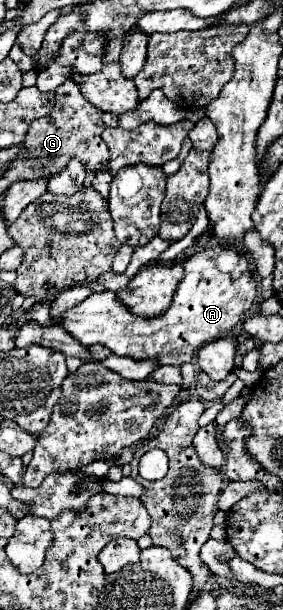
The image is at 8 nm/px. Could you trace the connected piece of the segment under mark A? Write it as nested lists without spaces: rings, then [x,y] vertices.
[[[216,245],[216,247],[204,249],[200,257],[198,257],[198,253],[196,253],[196,257],[188,257],[182,265],[184,265],[184,279],[180,281],[170,307],[162,315],[140,317],[140,315],[128,311],[128,307],[124,307],[124,303],[120,303],[116,293],[98,291],[98,293],[92,293],[88,299],[84,299],[84,303],[78,303],[74,309],[64,311],[62,327],[72,337],[76,337],[82,345],[90,347],[94,343],[100,343],[118,357],[130,357],[134,361],[154,359],[154,361],[158,361],[158,367],[162,367],[162,365],[180,367],[182,363],[192,363],[192,359],[194,359],[196,351],[200,351],[200,347],[204,347],[206,343],[212,343],[216,339],[222,339],[242,321],[242,317],[252,307],[252,301],[256,297],[256,281],[252,281],[252,275],[250,275],[252,271],[248,267],[248,259],[238,257],[236,247]]]

